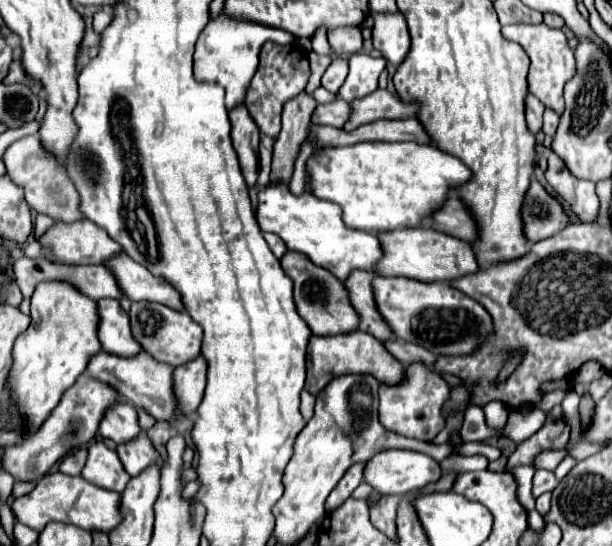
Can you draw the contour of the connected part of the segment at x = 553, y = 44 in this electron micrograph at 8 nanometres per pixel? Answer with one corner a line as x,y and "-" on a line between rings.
510,24
502,26
502,34
508,40
518,42
528,58
532,60
530,64
530,74
528,74
528,92
534,94
546,108
554,110
558,116
564,112
564,84
574,78
576,74
576,60
574,60
574,50
568,46
568,40
562,30
552,30
546,24

